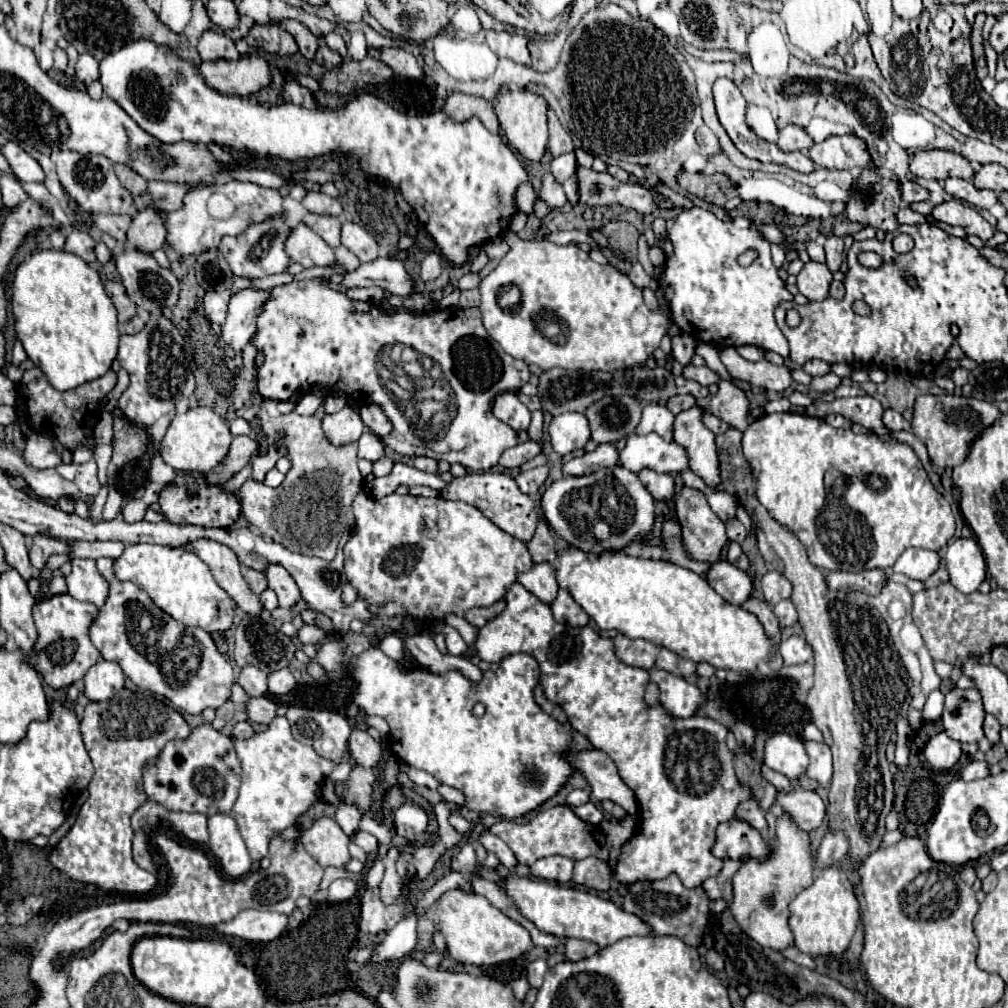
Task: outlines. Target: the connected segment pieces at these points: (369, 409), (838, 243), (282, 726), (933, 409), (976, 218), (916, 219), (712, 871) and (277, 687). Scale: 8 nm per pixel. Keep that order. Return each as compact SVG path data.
M374 404L362 406L362 408L360 408L360 418L362 418L362 422L364 422L374 434L378 434L380 438L382 438L382 436L388 436L390 430L392 430L392 422L390 422L390 420L384 416L384 412L382 412L378 406L374 406Z
M830 236L824 244L824 250L826 250L826 266L830 268L830 272L838 272L842 266L842 252L844 252L842 238Z
M276 716L276 720L280 722L272 722L268 730L248 740L232 738L234 750L242 766L242 784L238 800L230 810L230 816L236 820L242 840L248 846L250 858L256 862L268 856L270 840L276 834L280 834L288 826L294 826L298 816L308 812L308 808L318 802L320 784L338 766L338 762L318 756L314 748L300 744L292 736L286 718Z
M924 394L918 396L914 404L912 432L926 444L930 460L936 468L958 466L966 460L972 440L978 438L982 428L990 426L998 418L998 414L1000 410L984 400L954 396L954 394L944 394L944 396Z
M956 198L938 204L932 210L932 216L940 222L946 222L952 226L962 226L966 230L966 234L976 234L982 240L988 240L994 234L994 228L980 216L978 210L974 210L972 206L968 206L962 200L956 200Z
M902 206L898 210L898 216L896 218L898 218L898 224L924 224L926 222L926 218L922 214L910 210L908 206Z
M514 584L506 594L506 610L492 618L480 632L476 640L478 656L486 662L499 663L504 657L518 652L532 654L540 664L540 682L548 700L562 706L568 722L574 730L584 734L590 744L606 752L620 770L622 780L634 790L640 804L640 828L634 838L622 848L620 860L616 864L616 882L636 882L636 880L660 880L668 874L678 874L686 888L702 886L710 876L716 876L722 868L722 860L716 858L710 848L716 838L716 826L720 822L736 818L734 810L740 802L748 800L752 794L742 786L732 768L732 754L726 748L728 730L706 718L678 720L666 714L666 710L644 704L644 690L648 686L648 672L642 668L622 664L614 654L614 644L610 638L602 638L591 625L568 626L554 620L548 604L530 594L522 584Z
M288 668L268 674L268 692L272 694L288 694L296 686L296 680Z

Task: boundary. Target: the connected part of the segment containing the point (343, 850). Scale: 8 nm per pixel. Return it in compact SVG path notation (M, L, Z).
M318 818L312 828L302 832L300 842L310 852L310 856L314 856L318 864L322 864L322 868L346 868L346 864L350 862L348 836L342 832L334 818Z

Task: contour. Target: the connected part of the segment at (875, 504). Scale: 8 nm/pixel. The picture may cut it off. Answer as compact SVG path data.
M782 412L764 414L754 420L744 430L742 448L752 468L756 496L762 506L804 544L810 562L826 568L826 572L888 568L910 546L940 550L954 536L952 508L936 492L920 458L908 444L882 442L876 434L854 434L850 428L834 428L822 418Z

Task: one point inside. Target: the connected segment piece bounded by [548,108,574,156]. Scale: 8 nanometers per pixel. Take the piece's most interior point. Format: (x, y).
(560, 142)

